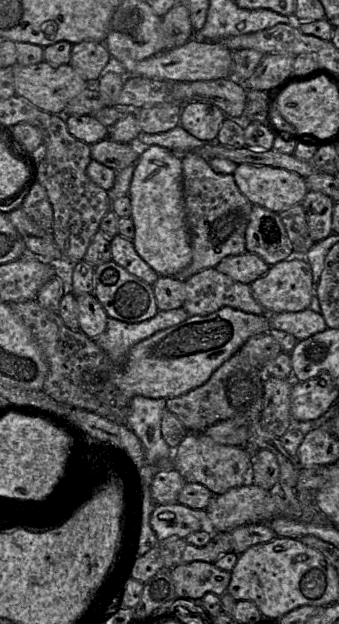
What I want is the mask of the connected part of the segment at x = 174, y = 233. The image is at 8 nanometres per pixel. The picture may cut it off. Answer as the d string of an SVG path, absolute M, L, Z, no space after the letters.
M164 147L141 148L135 163L128 196L135 235L133 244L138 255L160 276L174 277L192 260L183 195L181 155Z

